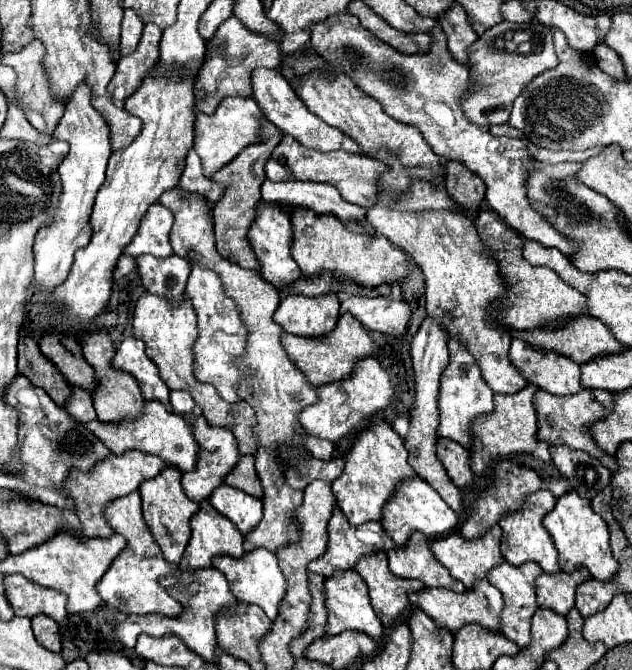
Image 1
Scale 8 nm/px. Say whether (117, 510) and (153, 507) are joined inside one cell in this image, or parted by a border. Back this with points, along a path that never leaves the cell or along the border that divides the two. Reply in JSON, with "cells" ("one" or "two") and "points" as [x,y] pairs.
{"cells":"two","points":[[140,494],[141,508],[146,525],[150,528],[164,557],[169,562],[178,564]]}

